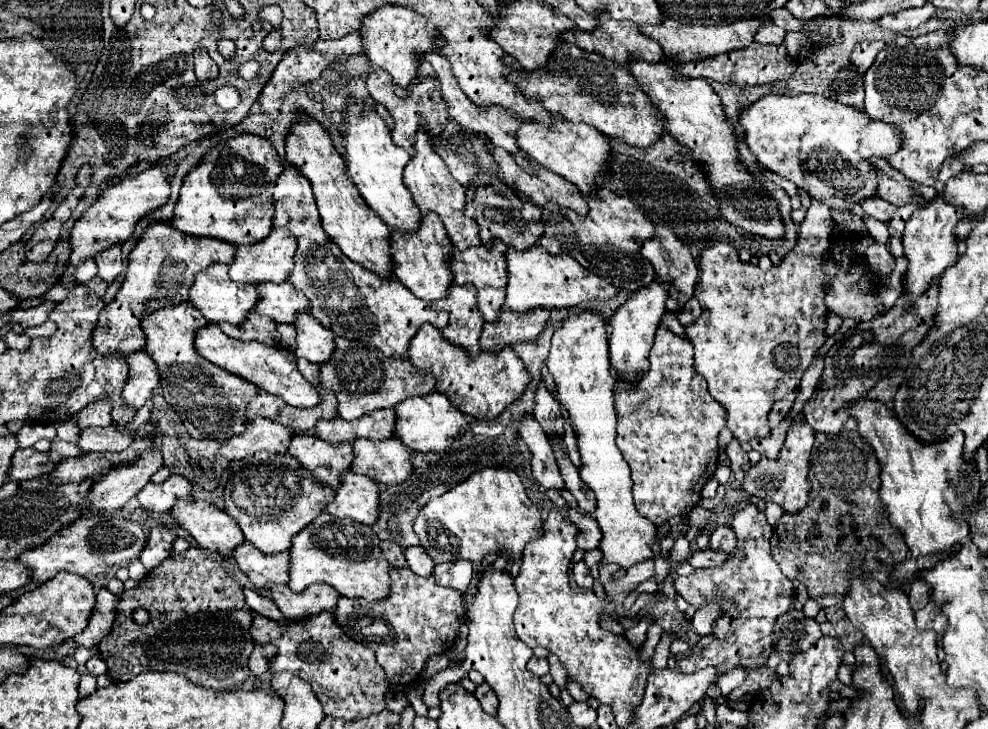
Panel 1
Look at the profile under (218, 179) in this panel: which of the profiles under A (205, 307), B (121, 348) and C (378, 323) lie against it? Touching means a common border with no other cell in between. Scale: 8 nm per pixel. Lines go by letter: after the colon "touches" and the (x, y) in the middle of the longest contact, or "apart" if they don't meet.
A: apart
B: touches (200, 236)
C: touches (272, 196)

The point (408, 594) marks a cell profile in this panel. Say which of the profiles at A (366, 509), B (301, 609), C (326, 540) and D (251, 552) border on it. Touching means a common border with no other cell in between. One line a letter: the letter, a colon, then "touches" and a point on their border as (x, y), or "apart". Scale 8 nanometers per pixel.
A: apart
B: touches (336, 603)
C: touches (368, 599)
D: apart

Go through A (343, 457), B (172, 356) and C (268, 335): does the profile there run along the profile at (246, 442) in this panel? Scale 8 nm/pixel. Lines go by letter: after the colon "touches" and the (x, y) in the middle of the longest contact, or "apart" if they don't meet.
A: touches (289, 442)
B: touches (236, 433)
C: apart

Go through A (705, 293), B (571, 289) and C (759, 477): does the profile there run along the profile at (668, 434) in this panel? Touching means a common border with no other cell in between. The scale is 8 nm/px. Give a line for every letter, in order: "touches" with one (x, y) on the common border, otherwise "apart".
A: touches (705, 380)
B: apart
C: apart

